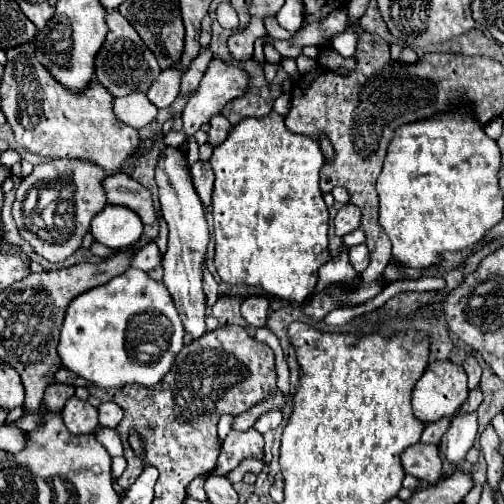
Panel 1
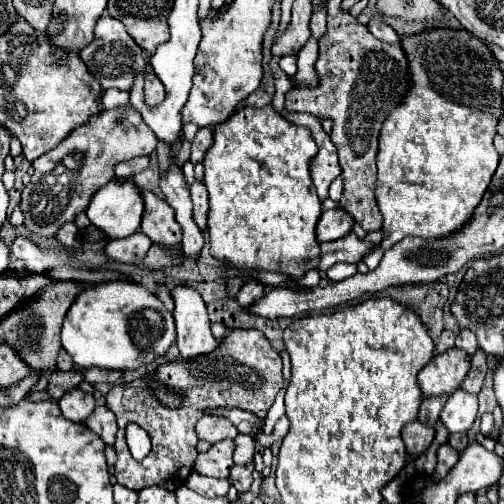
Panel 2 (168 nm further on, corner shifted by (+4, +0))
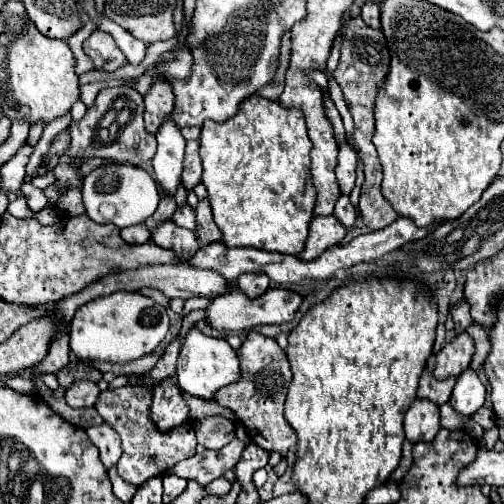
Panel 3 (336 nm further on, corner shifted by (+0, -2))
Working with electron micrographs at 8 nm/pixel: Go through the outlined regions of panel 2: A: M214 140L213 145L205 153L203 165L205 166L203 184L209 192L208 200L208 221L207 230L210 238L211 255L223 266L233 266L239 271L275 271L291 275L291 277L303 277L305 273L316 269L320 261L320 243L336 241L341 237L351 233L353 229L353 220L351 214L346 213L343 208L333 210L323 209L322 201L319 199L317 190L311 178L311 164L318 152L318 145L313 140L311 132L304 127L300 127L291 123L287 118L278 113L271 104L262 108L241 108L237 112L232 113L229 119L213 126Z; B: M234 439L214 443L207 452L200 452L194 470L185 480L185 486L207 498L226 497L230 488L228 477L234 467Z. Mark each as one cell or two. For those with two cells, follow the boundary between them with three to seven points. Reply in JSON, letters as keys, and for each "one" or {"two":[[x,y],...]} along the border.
{"A":{"two":[[323,209],[315,228],[316,240],[319,243]]},"B":{"two":[[195,469],[197,473],[203,475],[227,479]]}}

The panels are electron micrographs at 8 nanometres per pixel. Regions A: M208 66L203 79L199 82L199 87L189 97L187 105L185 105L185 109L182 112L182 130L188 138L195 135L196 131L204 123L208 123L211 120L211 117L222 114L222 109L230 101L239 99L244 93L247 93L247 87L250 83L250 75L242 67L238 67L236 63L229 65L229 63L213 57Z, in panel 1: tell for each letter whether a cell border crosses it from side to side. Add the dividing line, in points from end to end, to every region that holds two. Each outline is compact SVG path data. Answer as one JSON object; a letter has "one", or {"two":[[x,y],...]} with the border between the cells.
{"A":"one"}

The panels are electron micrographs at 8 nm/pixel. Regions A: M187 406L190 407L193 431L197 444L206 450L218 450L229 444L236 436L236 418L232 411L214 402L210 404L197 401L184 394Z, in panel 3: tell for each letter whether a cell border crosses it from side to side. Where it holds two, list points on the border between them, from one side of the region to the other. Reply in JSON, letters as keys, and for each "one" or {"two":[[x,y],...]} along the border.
{"A":{"two":[[192,420],[217,414],[234,421]]}}

